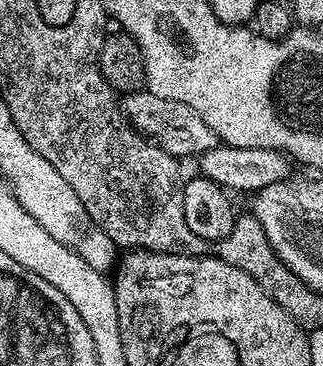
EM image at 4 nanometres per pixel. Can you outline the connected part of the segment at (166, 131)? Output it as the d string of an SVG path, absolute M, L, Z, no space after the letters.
M146 88L136 90L133 94L123 95L122 109L129 126L134 127L144 137L157 142L163 150L177 160L195 159L202 152L218 144L214 128L210 128L210 124L206 124L206 120L202 120L202 116L198 116L194 108L178 100L166 100L162 96L154 96L154 92Z

